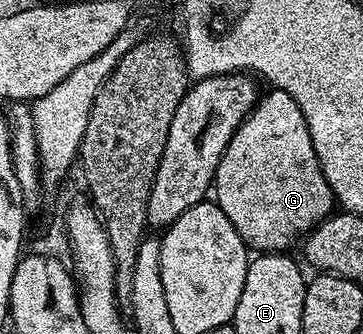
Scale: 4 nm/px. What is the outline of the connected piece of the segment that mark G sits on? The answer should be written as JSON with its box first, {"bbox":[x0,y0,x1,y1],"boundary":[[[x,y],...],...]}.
{"bbox":[214,88,334,254],"boundary":[[[273,88],[259,98],[244,122],[234,131],[222,159],[218,163],[214,182],[214,200],[226,211],[226,219],[234,223],[234,231],[242,235],[244,244],[257,254],[279,253],[312,232],[320,222],[330,216],[334,209],[332,188],[326,183],[326,175],[322,175],[322,167],[318,163],[318,155],[314,155],[314,143],[310,139],[310,127],[306,127],[306,119],[286,95],[286,91]]]}

